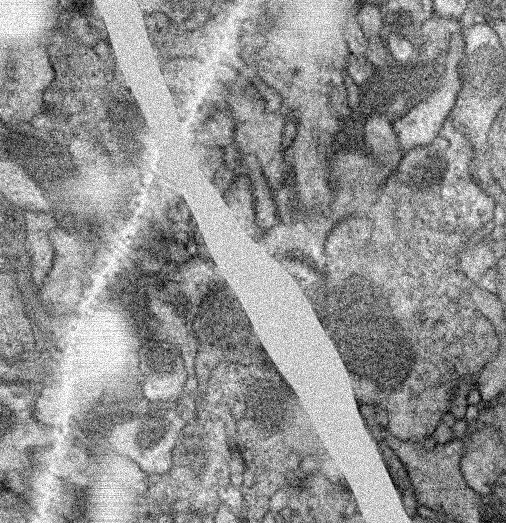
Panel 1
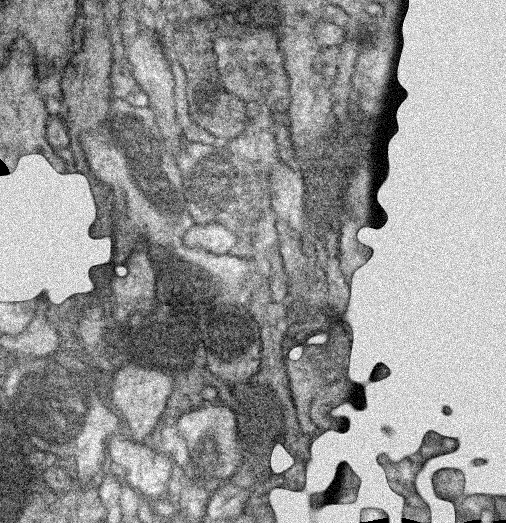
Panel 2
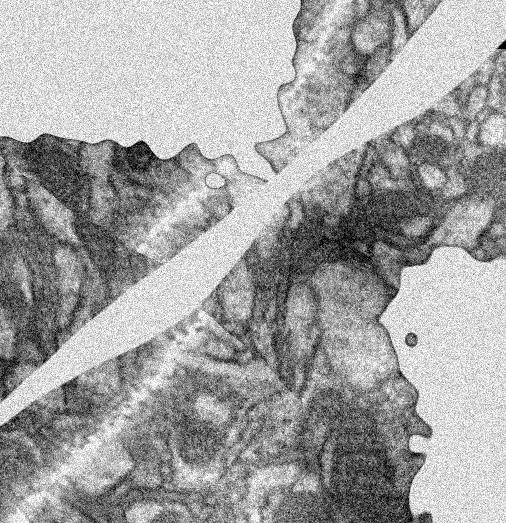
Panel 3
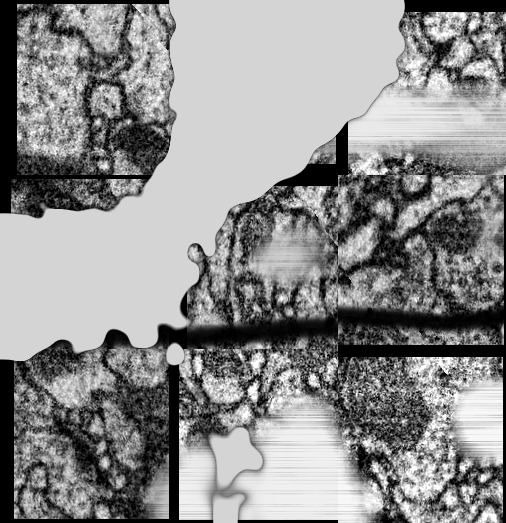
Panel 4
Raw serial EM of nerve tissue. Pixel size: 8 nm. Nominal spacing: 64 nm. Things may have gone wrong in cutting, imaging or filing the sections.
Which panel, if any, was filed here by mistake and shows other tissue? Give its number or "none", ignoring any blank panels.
none

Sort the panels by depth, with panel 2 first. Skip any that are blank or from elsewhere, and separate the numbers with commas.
2, 3, 1, 4

